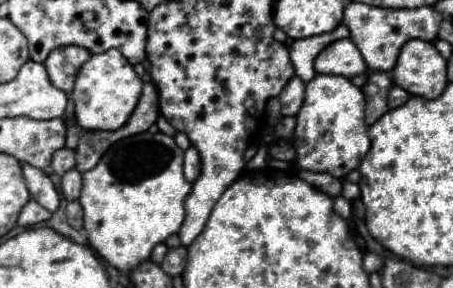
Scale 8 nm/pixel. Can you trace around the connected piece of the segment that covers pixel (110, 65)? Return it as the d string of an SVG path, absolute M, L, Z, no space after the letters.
M109 49L99 55L91 55L89 61L79 69L75 87L71 91L71 99L75 101L75 121L85 131L115 131L133 113L139 95L143 89L143 81L133 71L131 63L117 51Z

